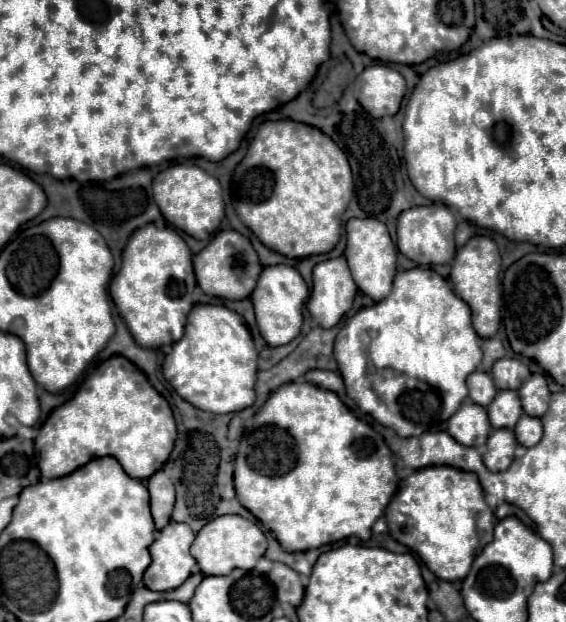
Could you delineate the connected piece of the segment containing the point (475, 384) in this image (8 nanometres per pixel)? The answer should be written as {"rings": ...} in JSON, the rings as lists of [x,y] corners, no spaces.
{"rings":[[[475,371],[473,375],[469,375],[467,387],[469,387],[469,397],[483,407],[489,405],[497,393],[491,375],[485,371]]]}

